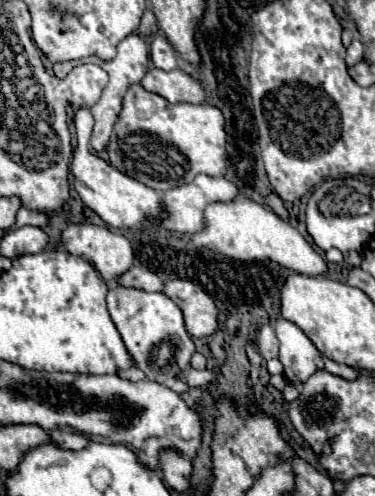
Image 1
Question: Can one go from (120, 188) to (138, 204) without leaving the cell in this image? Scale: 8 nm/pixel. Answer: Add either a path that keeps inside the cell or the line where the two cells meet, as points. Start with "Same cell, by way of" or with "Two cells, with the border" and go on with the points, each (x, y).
Same cell, by way of (137, 194)

